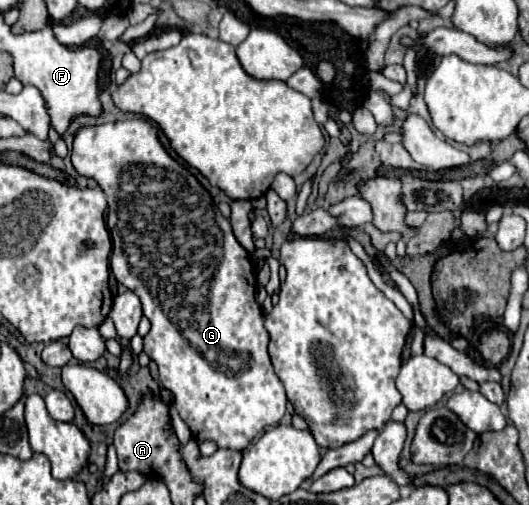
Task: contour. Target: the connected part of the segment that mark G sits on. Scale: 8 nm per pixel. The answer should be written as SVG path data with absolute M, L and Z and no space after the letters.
M147 119L83 127L75 135L71 161L81 175L95 179L107 195L107 227L113 243L111 271L141 299L143 315L151 321L145 353L159 367L159 385L173 393L173 403L195 439L243 451L265 427L283 419L287 397L267 353L269 333L263 327L263 311L255 301L253 263L235 239L229 219L221 215L195 175L165 151L155 125Z

